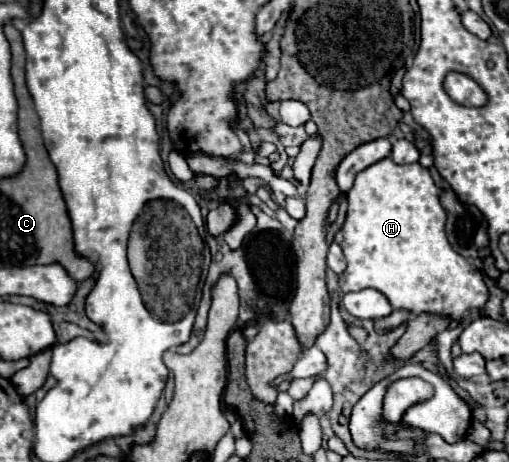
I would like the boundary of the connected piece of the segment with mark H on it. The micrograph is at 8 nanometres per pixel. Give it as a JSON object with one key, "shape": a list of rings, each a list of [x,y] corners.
{"shape":[[[383,158],[357,174],[347,200],[349,210],[343,224],[345,240],[341,244],[347,258],[347,268],[339,276],[339,286],[343,292],[375,288],[387,296],[393,308],[403,308],[413,314],[433,312],[439,316],[451,316],[453,320],[459,320],[469,310],[481,308],[487,302],[489,292],[481,272],[449,246],[445,236],[447,214],[439,204],[439,188],[435,186],[429,170],[419,162],[399,166],[391,158]]]}

